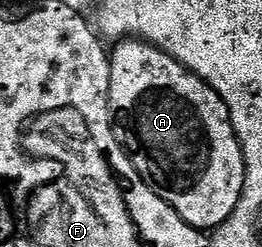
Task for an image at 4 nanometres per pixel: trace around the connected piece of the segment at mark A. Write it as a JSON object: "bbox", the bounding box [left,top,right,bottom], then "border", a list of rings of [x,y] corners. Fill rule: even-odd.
{"bbox":[110,39,246,231],"border":[[[123,39],[113,48],[110,53],[110,112],[114,118],[116,139],[129,153],[138,174],[149,183],[152,191],[156,191],[156,195],[160,195],[160,199],[164,199],[164,203],[168,203],[177,211],[180,219],[187,221],[194,229],[203,231],[217,229],[220,223],[224,223],[224,219],[228,219],[228,215],[232,215],[232,211],[236,211],[236,203],[240,203],[240,195],[244,191],[246,182],[246,160],[224,99],[211,85],[204,83],[204,79],[197,77],[191,69],[184,68],[172,55],[168,55],[155,45],[137,39]]]}

